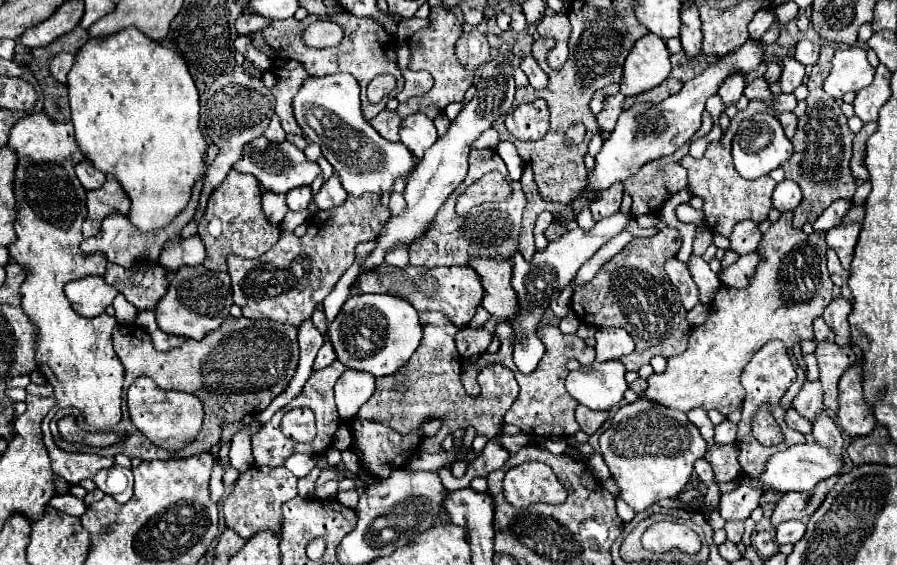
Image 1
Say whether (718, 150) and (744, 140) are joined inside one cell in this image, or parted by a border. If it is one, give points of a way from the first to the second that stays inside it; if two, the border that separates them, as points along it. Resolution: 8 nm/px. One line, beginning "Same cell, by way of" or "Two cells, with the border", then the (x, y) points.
Two cells, with the border (769, 175), (759, 177), (759, 179), (754, 181), (743, 179), (737, 173), (733, 163), (732, 142), (744, 120), (751, 119), (757, 113), (776, 116)

